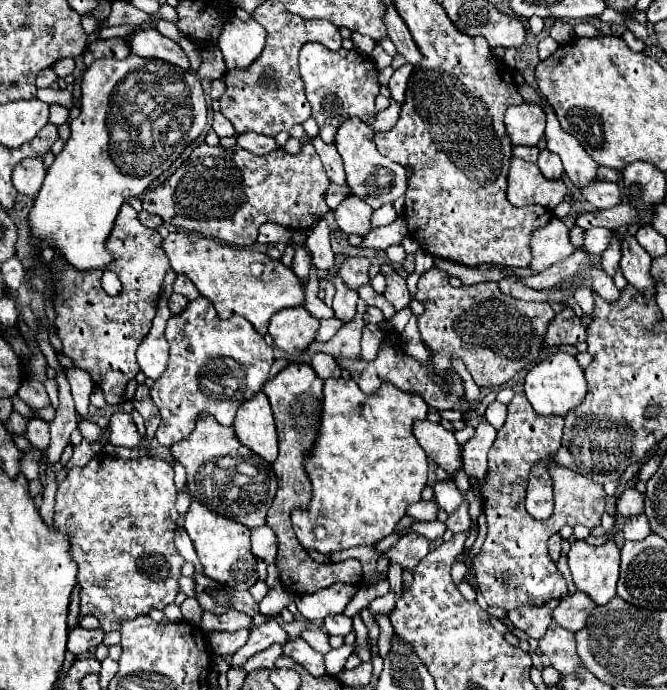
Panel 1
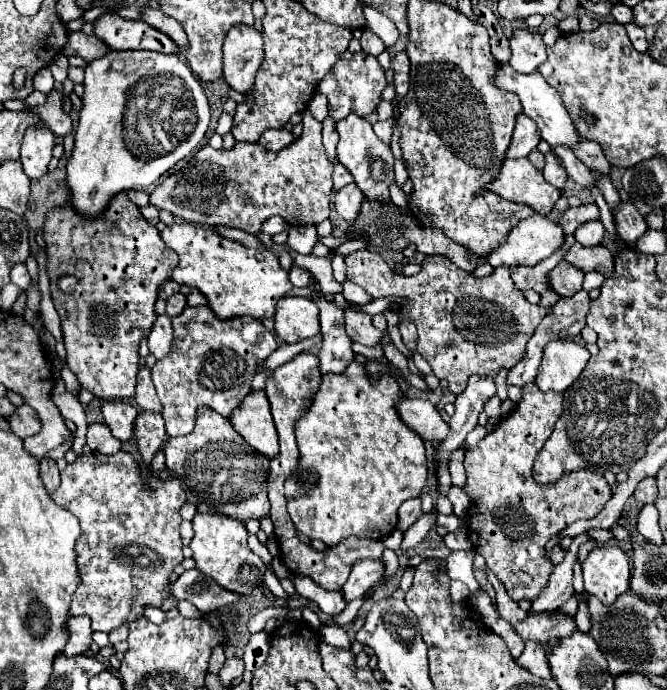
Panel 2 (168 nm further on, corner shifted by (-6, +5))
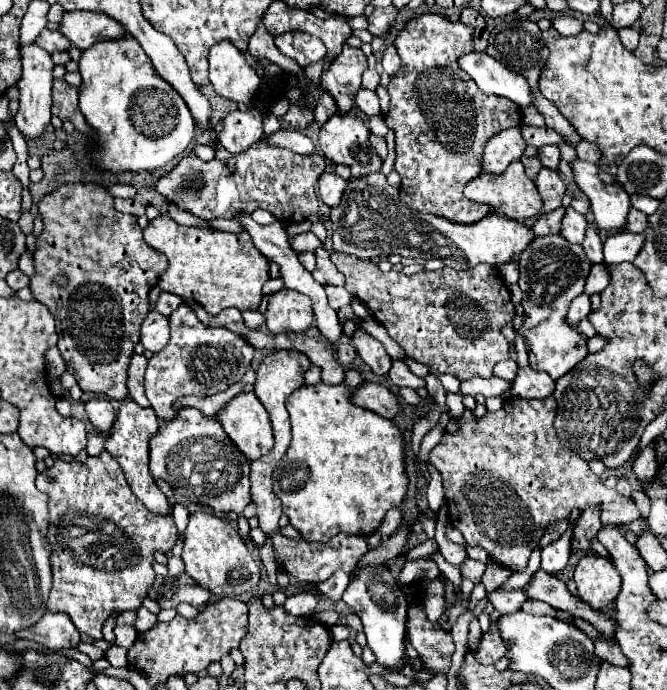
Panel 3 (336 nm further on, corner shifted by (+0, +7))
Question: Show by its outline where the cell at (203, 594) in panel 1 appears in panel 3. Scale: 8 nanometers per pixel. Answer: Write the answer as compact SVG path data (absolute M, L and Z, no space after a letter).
M179 575L179 577L155 577L153 587L149 589L149 597L155 599L161 609L175 607L179 603L189 603L197 609L205 607L207 601L211 599L211 593L203 587L199 587L189 575Z

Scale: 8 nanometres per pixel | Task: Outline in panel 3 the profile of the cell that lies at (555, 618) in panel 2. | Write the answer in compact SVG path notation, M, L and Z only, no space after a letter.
M497 623L491 625L491 629L481 637L479 641L479 647L473 651L473 655L477 655L477 663L483 663L483 665L491 665L495 663L497 659L503 657L505 653L505 645L501 641L501 633L497 629Z

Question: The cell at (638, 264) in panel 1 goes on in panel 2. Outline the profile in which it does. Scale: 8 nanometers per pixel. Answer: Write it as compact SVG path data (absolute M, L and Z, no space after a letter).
M633 203L619 205L619 211L615 215L615 225L617 225L617 233L623 239L623 243L627 243L631 251L637 251L635 241L647 231L647 225L645 225L645 219L637 213Z

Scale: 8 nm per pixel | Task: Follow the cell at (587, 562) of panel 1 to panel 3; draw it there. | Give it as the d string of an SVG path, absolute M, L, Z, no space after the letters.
M583 555L575 567L575 585L579 597L595 611L611 605L621 589L621 575L613 563L599 555Z

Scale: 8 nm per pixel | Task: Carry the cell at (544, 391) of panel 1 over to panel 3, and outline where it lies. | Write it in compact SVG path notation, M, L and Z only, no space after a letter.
M561 235L535 237L533 243L519 255L519 287L523 291L521 305L527 319L519 327L519 335L525 337L529 365L535 371L545 371L553 379L569 373L579 361L587 357L587 339L567 323L565 315L569 303L583 293L585 279L589 275L591 263L581 245L573 245Z

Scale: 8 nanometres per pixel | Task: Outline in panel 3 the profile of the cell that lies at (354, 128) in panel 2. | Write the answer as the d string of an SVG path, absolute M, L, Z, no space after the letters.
M333 115L319 131L321 153L331 163L351 167L353 177L375 173L381 169L381 159L369 143L369 129L355 115Z

